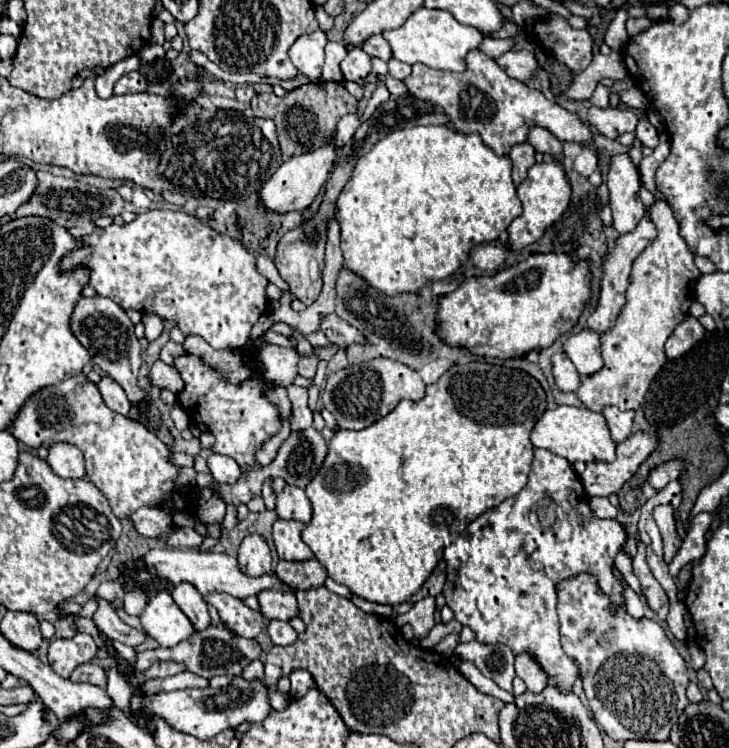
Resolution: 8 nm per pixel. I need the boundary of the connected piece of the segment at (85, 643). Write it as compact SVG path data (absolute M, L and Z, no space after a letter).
M76 632L74 638L56 638L50 642L48 664L56 674L68 678L76 666L94 660L96 650L98 646L88 634Z

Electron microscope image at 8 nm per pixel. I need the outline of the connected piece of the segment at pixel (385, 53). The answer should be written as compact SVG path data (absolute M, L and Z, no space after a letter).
M370 36L364 44L362 44L362 50L370 56L376 56L376 58L382 58L384 62L388 62L392 58L392 50L390 50L390 44L384 40L384 36Z

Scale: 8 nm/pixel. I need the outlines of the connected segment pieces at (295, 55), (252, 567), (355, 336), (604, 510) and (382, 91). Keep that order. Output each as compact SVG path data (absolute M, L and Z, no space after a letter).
M316 30L312 34L302 34L290 48L290 60L310 80L316 80L322 76L322 64L324 64L324 46L328 38L322 30Z
M248 534L238 548L238 562L244 572L250 576L262 576L264 572L270 572L270 548L260 534Z
M334 312L324 314L324 318L320 322L320 330L328 336L330 342L338 344L340 348L346 348L352 342L364 342L364 336L360 332L356 332L356 328L352 328L348 322L340 320Z
M590 498L588 506L592 508L594 516L598 516L598 518L616 518L616 514L618 514L618 508L612 506L608 502L608 498Z
M378 80L378 84L376 84L376 92L374 92L374 96L370 98L370 102L368 102L368 106L366 106L366 110L364 110L364 114L372 114L382 102L386 102L388 100L388 96L390 96L390 92L388 92L388 88L386 88L386 84L384 84L384 80Z

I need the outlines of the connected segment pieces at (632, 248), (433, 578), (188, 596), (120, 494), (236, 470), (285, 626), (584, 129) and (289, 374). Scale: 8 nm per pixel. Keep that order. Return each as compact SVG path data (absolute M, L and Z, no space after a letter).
M648 212L644 214L644 218L640 220L640 224L636 226L634 232L630 234L624 234L618 238L616 242L616 248L608 252L608 258L606 258L606 264L604 264L604 278L602 278L602 286L600 286L600 300L598 300L598 306L596 310L592 312L592 316L588 318L588 328L590 330L596 330L598 334L604 334L608 330L614 328L614 322L620 314L620 310L624 308L626 304L626 288L628 288L628 276L630 276L630 268L632 268L632 262L636 260L636 256L648 246L654 242L654 238L658 236L656 232L656 226L652 222L652 218L648 216Z
M440 562L436 566L436 570L430 574L430 578L424 582L424 586L410 598L410 602L416 604L418 600L422 600L426 596L438 596L442 592L442 588L444 588L444 582L446 582L446 564Z
M180 582L172 588L170 596L174 598L174 602L178 604L178 608L190 618L190 622L194 624L196 630L204 630L210 624L210 616L208 616L208 608L206 608L206 600L202 598L202 594L188 582Z
M78 374L78 376L68 378L56 386L50 386L50 388L36 392L26 402L26 406L20 410L20 414L16 416L16 420L12 424L12 434L16 436L16 440L20 440L28 448L38 448L38 446L48 448L48 444L56 444L56 440L64 440L64 442L78 446L84 454L86 472L88 472L90 482L108 498L114 516L120 520L130 518L140 506L158 508L158 504L162 500L170 498L172 494L178 494L176 478L178 478L180 466L170 462L170 454L172 454L170 448L166 444L162 444L160 438L154 436L136 418L126 418L118 412L112 412L104 404L96 384L88 382L84 374Z
M212 454L208 458L208 468L214 480L220 484L234 484L242 474L240 466L230 456L222 456L222 454Z
M272 620L268 624L268 634L272 638L274 644L280 644L280 646L288 646L288 644L294 644L296 642L296 630L288 624L288 622L280 622L280 620Z
M480 50L468 52L466 72L450 70L432 70L424 64L414 64L412 74L404 78L408 94L418 100L428 100L442 108L450 118L448 126L462 134L478 132L482 142L490 146L498 156L506 156L510 146L522 144L528 140L528 132L534 126L550 130L560 142L576 142L580 146L592 146L594 132L578 114L566 110L564 106L548 100L540 90L528 88L524 82L510 78L492 58Z
M264 346L256 352L256 358L264 362L264 376L274 382L276 386L290 386L294 378L298 376L296 364L298 364L298 354L290 348L282 346Z

